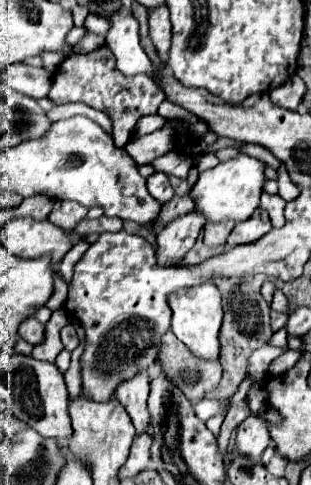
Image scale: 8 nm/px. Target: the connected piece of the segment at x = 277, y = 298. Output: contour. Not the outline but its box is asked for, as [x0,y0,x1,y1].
[272,291,290,315]

